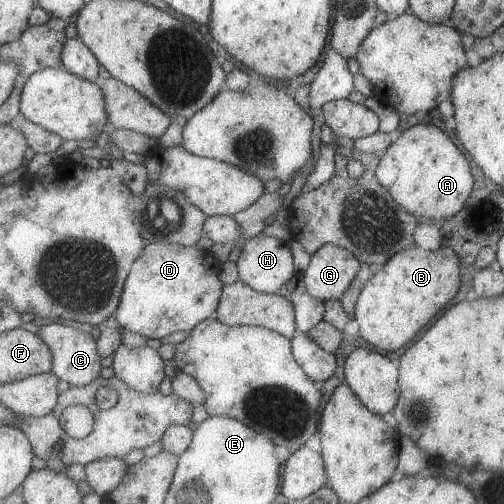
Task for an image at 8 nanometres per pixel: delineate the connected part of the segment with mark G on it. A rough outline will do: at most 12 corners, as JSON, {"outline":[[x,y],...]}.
{"outline":[[329,243],[303,272],[311,296],[345,294],[362,266],[355,253]]}

